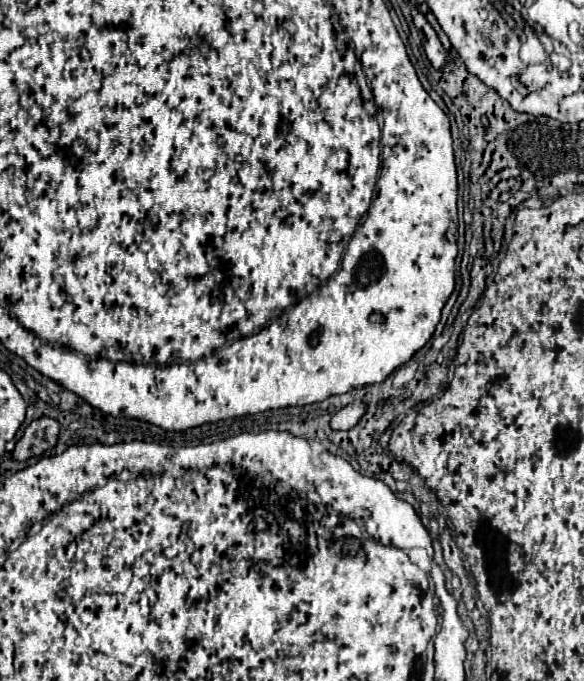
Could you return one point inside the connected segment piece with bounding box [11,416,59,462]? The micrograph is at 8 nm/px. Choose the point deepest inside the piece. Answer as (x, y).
(40, 435)

